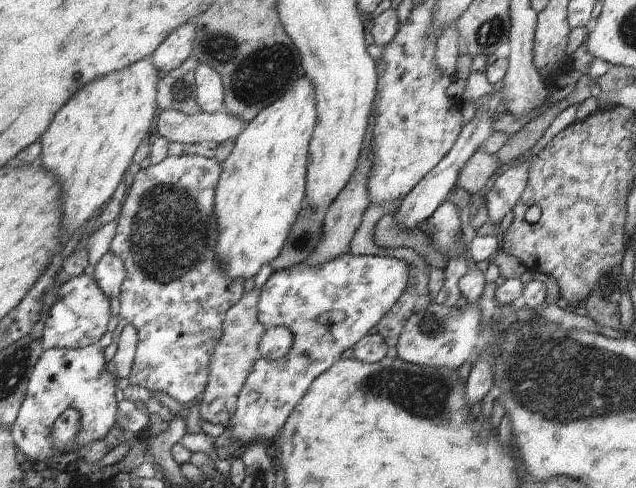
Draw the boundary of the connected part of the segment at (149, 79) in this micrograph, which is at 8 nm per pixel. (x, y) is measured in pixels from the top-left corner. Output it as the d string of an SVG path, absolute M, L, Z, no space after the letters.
M146 57L118 72L96 78L62 106L62 110L52 118L48 130L42 134L40 163L58 178L58 184L62 186L62 232L67 237L63 245L94 214L98 214L102 204L112 198L116 188L122 184L122 177L132 163L134 152L140 142L149 136L152 120L156 116L158 73L151 57Z

